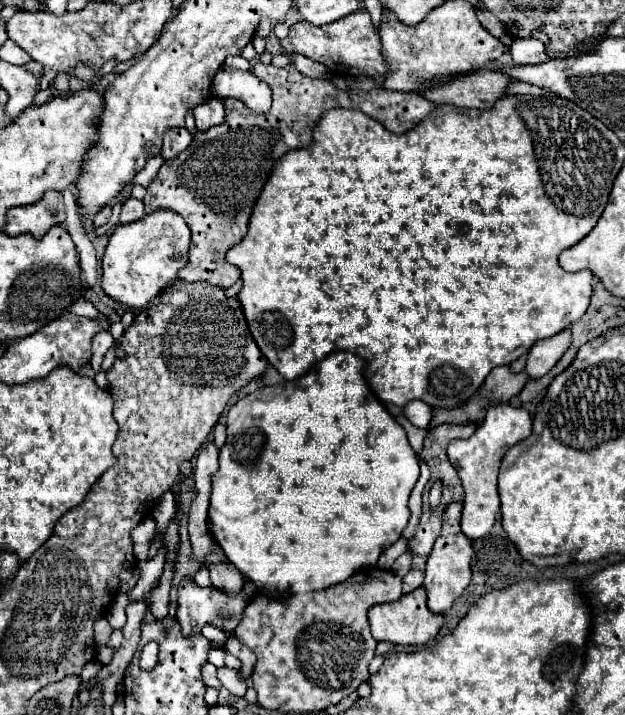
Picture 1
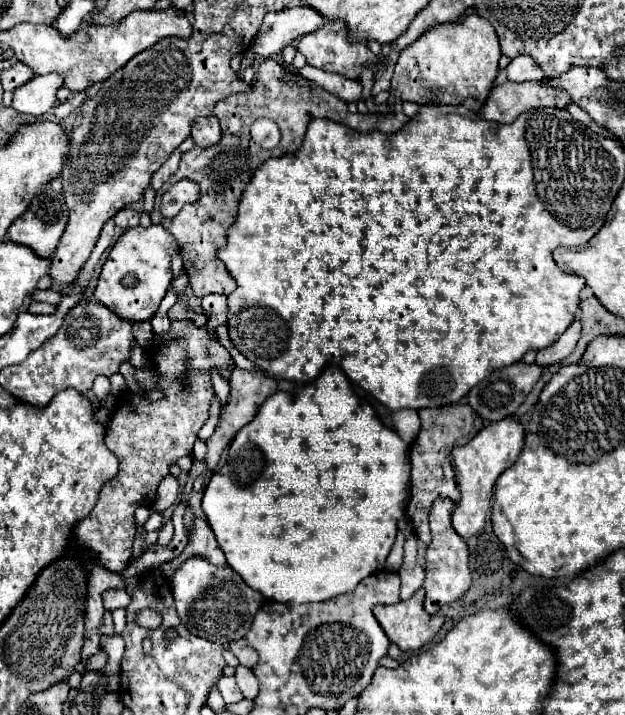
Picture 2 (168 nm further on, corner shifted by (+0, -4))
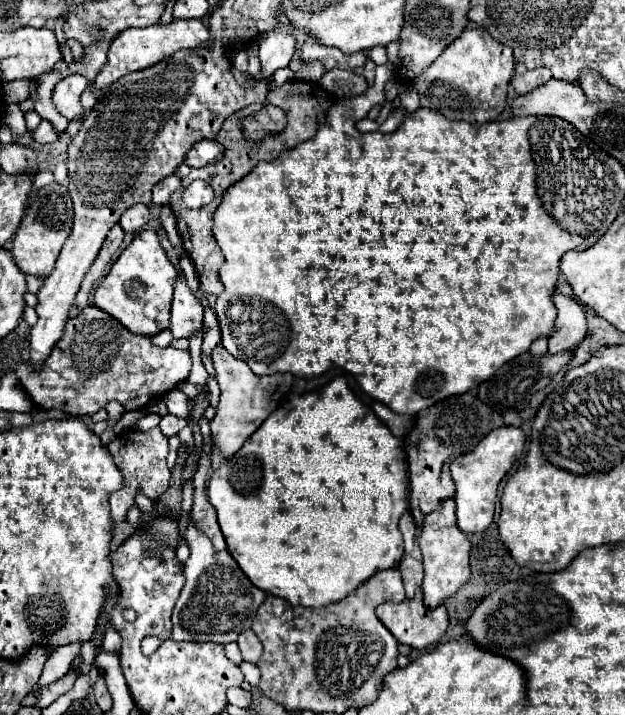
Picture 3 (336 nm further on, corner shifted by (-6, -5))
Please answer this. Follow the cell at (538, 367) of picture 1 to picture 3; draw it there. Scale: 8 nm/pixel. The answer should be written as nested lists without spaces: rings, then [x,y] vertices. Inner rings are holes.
[[[558,289],[554,291],[552,301],[558,309],[558,317],[556,317],[554,333],[548,337],[548,351],[550,353],[570,351],[574,347],[578,347],[580,341],[586,337],[584,309],[570,297],[564,297]]]

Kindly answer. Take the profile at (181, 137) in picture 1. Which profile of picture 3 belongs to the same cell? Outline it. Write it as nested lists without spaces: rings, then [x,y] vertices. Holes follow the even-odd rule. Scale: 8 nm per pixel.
[[[168,175],[152,189],[152,203],[154,205],[166,205],[170,201],[170,195],[180,187],[180,179],[176,175]]]

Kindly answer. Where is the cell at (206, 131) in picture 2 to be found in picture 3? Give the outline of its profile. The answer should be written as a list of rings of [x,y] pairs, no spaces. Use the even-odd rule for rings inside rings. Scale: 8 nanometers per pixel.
[[[204,139],[204,141],[194,143],[194,147],[186,155],[184,163],[190,165],[190,167],[206,167],[206,165],[222,159],[222,155],[224,155],[224,147],[218,145],[218,141]]]

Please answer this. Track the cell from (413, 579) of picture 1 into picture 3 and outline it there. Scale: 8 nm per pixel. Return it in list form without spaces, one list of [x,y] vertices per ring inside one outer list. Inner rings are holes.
[[[404,557],[402,563],[400,563],[400,573],[402,573],[402,581],[404,581],[404,587],[406,587],[406,597],[412,599],[414,597],[414,591],[418,585],[422,585],[422,577],[424,577],[424,567],[418,559],[412,559],[412,557]]]

